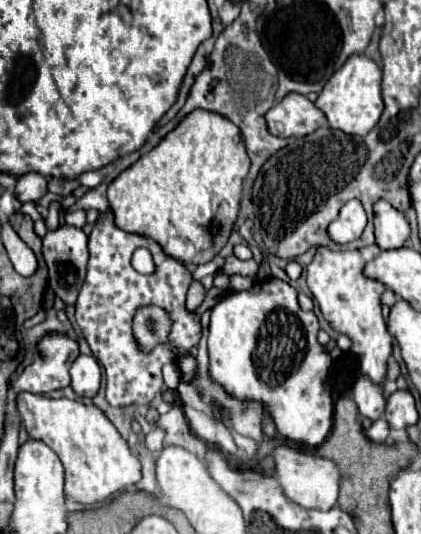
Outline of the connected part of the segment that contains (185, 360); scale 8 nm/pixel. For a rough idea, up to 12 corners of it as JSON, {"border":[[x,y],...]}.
{"border":[[189,354],[179,358],[183,378],[193,382],[197,362]]}

